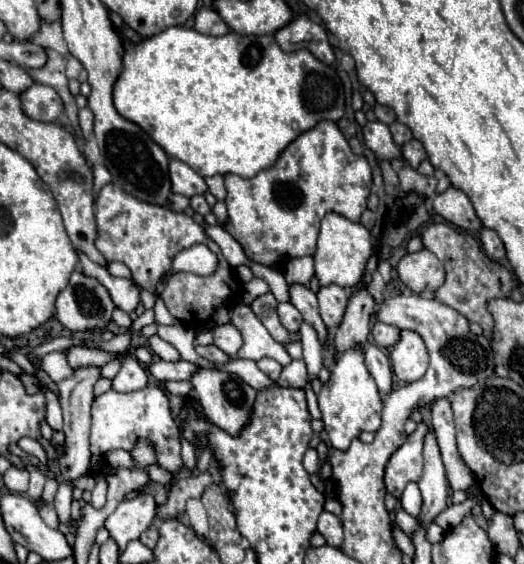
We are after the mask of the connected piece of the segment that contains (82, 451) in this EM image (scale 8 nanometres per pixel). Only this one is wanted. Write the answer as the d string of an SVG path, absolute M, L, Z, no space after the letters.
M87 366L87 368L75 368L73 376L67 380L57 382L59 388L59 402L63 408L63 432L65 432L65 456L59 458L59 468L61 476L67 482L77 480L79 476L89 472L89 426L91 426L91 402L95 398L93 386L101 378L101 368L99 366Z

